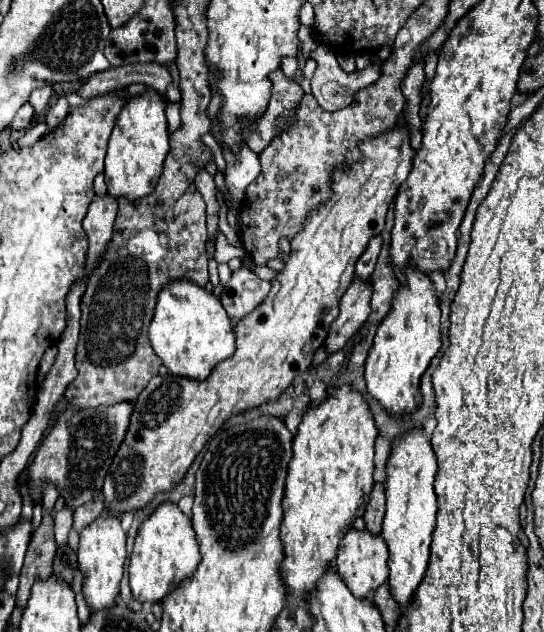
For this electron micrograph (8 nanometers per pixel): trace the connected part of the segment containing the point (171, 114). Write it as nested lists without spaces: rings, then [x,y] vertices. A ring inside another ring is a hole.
[[[169,102],[167,106],[167,124],[169,132],[177,132],[181,128],[181,116],[179,116],[179,102]]]

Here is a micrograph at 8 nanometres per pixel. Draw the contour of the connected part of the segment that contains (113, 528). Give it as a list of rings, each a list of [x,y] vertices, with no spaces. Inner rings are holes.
[[[101,516],[79,534],[77,556],[79,556],[79,570],[83,574],[83,596],[91,612],[115,606],[115,598],[119,596],[119,584],[127,560],[125,538],[127,536],[121,530],[121,520],[117,516]]]

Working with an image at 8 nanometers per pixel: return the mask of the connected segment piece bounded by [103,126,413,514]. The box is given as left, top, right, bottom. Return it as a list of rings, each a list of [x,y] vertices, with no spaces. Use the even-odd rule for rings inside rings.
[[[395,126],[393,130],[377,138],[367,138],[359,144],[359,150],[363,152],[363,160],[359,164],[353,164],[351,168],[341,168],[339,172],[335,172],[331,186],[333,188],[331,200],[319,210],[311,212],[311,216],[307,216],[303,230],[293,238],[291,254],[285,256],[285,268],[271,282],[273,288],[269,296],[261,302],[261,306],[255,312],[251,312],[249,316],[245,316],[235,324],[235,336],[237,336],[235,354],[223,360],[221,364],[217,364],[215,370],[209,374],[209,378],[203,382],[173,374],[155,376],[147,384],[147,388],[139,394],[137,402],[133,404],[127,436],[119,446],[119,452],[115,454],[113,464],[109,466],[109,472],[105,476],[105,484],[103,484],[105,512],[109,514],[137,512],[145,508],[159,492],[171,492],[177,484],[181,484],[181,480],[185,478],[189,466],[193,464],[195,456],[201,452],[205,442],[211,436],[215,436],[215,432],[231,416],[243,414],[267,402],[275,402],[291,386],[293,378],[297,376],[297,368],[311,366],[313,354],[325,342],[327,330],[339,314],[339,300],[353,282],[355,262],[367,248],[369,238],[383,230],[389,204],[393,202],[399,184],[407,178],[411,170],[413,148],[409,146],[407,126]]]

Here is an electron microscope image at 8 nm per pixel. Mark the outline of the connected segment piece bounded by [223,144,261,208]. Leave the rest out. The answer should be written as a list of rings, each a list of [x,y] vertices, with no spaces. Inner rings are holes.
[[[245,144],[239,152],[239,156],[233,156],[231,152],[223,152],[225,160],[227,160],[227,168],[225,168],[225,182],[227,188],[233,196],[231,206],[239,208],[241,200],[245,196],[245,188],[259,176],[261,166],[259,166],[259,156],[255,152],[251,152]]]

